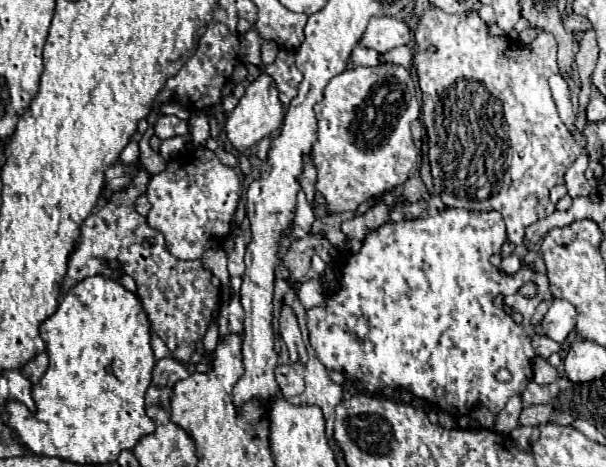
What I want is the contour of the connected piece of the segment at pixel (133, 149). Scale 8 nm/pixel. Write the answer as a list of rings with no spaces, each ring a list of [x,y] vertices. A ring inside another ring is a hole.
[[[130,141],[130,143],[124,147],[124,151],[120,153],[120,159],[122,159],[126,165],[136,163],[136,159],[138,159],[138,143],[136,143],[136,141]]]

